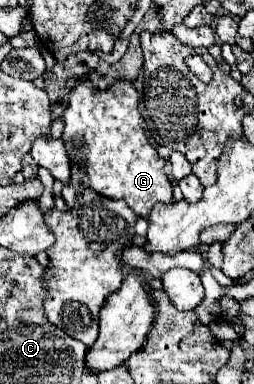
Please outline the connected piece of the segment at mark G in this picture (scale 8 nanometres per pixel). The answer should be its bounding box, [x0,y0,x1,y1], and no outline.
[62,81,172,217]

